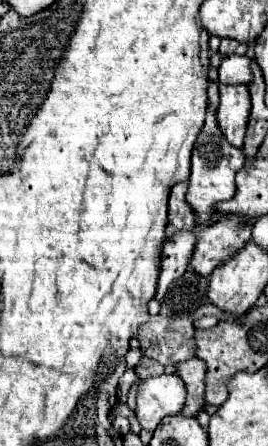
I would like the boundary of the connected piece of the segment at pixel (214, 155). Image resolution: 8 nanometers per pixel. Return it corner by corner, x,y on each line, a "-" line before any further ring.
208,109
204,127
192,151
192,175
188,179
188,193
186,193
186,201
190,203
190,207
194,207
198,223
204,223
210,219
210,215
214,213
214,203
222,199
230,199
230,195
234,195
234,175
242,163
244,163
242,149
226,141
226,137
218,127
216,113

